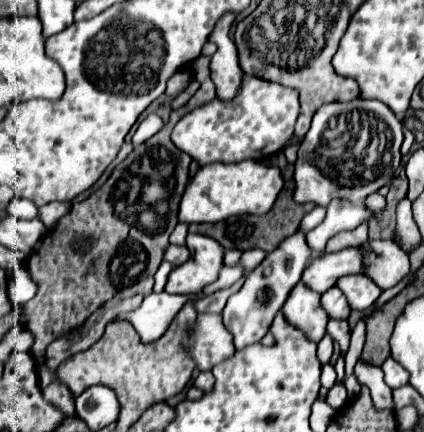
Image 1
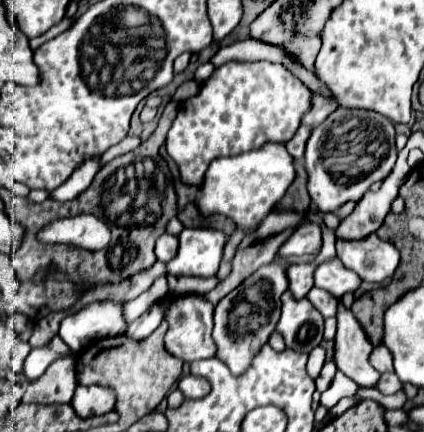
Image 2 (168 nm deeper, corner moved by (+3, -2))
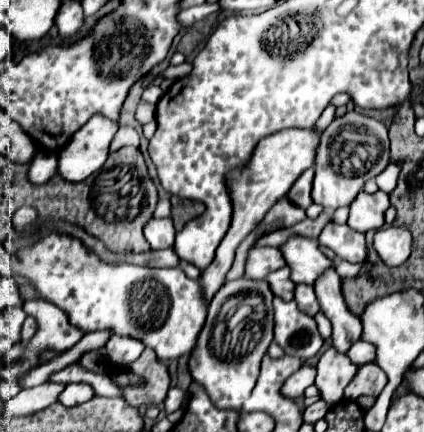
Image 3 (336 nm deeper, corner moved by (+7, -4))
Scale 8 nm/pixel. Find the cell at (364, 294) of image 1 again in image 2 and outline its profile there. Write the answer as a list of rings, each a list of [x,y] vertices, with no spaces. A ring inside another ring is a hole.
[[[337,258],[319,264],[313,280],[319,288],[331,292],[335,298],[341,298],[345,292],[355,292],[361,284],[361,278],[357,278],[357,274],[353,274],[353,270],[345,268],[341,262],[337,262]]]

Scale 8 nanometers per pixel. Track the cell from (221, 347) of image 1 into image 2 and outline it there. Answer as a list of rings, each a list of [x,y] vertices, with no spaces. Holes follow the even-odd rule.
[[[185,294],[185,296],[173,296],[171,302],[167,302],[165,320],[169,324],[169,330],[165,334],[165,350],[173,354],[175,358],[183,362],[195,362],[215,356],[215,346],[211,338],[213,330],[213,304],[201,296],[201,294]]]

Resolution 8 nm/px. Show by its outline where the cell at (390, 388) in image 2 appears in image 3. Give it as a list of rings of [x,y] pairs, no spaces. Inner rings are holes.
[[[375,362],[365,364],[359,368],[351,384],[345,388],[345,398],[357,400],[359,396],[379,396],[385,384],[387,384],[385,372],[381,372],[381,368],[377,368]]]

